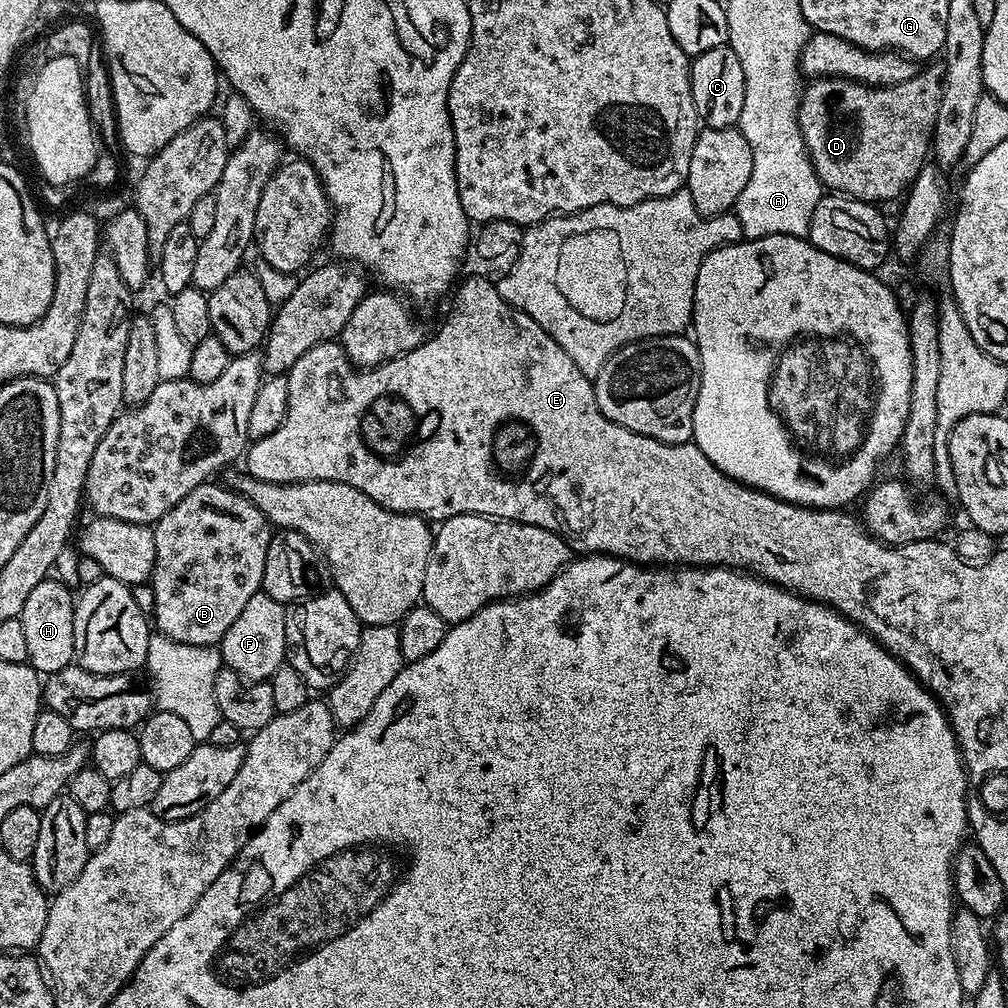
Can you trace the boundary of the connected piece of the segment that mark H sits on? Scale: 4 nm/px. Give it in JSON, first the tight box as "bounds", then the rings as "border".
{"bounds":[19,578,74,674],"border":[[[56,578],[38,582],[30,598],[26,598],[26,606],[22,606],[19,620],[26,633],[26,650],[28,663],[41,674],[57,672],[73,663],[74,650],[74,603],[73,589],[60,584]]]}

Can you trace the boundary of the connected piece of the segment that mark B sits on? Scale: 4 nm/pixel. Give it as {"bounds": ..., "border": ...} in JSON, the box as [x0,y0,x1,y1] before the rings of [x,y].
{"bounds":[150,482,273,646],"border":[[[205,482],[199,484],[194,490],[190,490],[190,494],[186,494],[186,498],[182,498],[178,502],[178,506],[174,506],[169,510],[162,519],[156,521],[152,528],[156,561],[154,562],[150,583],[154,590],[154,602],[156,605],[151,615],[154,617],[154,624],[158,631],[166,638],[174,638],[174,642],[186,642],[190,646],[219,645],[220,640],[226,634],[226,630],[230,630],[230,626],[237,620],[238,614],[242,614],[242,609],[245,608],[246,602],[250,602],[250,598],[254,598],[254,594],[261,591],[264,582],[264,571],[266,570],[266,550],[272,541],[273,531],[273,525],[268,523],[267,518],[262,514],[262,510],[258,510],[258,506],[254,506],[245,496],[240,496],[223,483]]]}

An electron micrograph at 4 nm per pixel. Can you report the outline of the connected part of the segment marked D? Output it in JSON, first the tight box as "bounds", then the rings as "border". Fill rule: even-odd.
{"bounds":[798,62,944,202],"border":[[[932,62],[925,70],[917,71],[915,76],[909,80],[903,80],[900,84],[893,84],[891,88],[873,88],[871,84],[859,84],[857,80],[846,80],[843,76],[821,76],[813,79],[809,88],[805,87],[800,93],[800,109],[798,110],[798,122],[802,130],[804,145],[808,151],[808,157],[812,159],[812,165],[816,171],[816,176],[820,179],[821,185],[825,189],[836,194],[853,196],[855,200],[867,200],[869,202],[881,202],[880,200],[896,200],[907,193],[915,182],[917,174],[926,166],[927,158],[930,156],[930,145],[932,134],[936,127],[938,118],[938,102],[942,102],[942,86],[944,85],[944,65],[940,62]]]}

